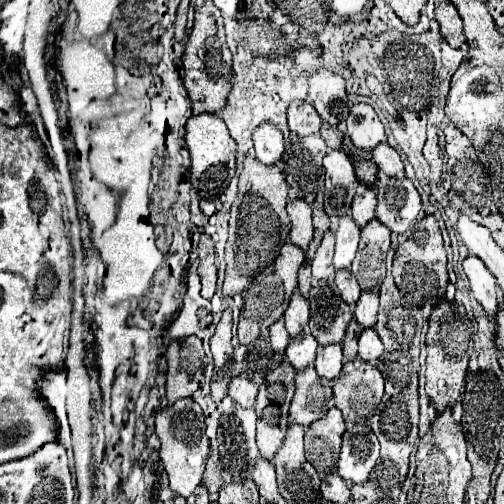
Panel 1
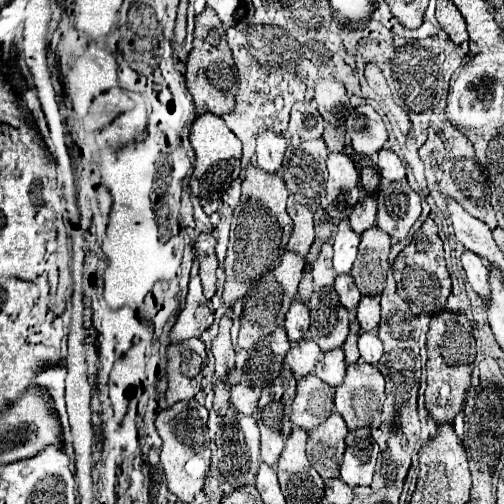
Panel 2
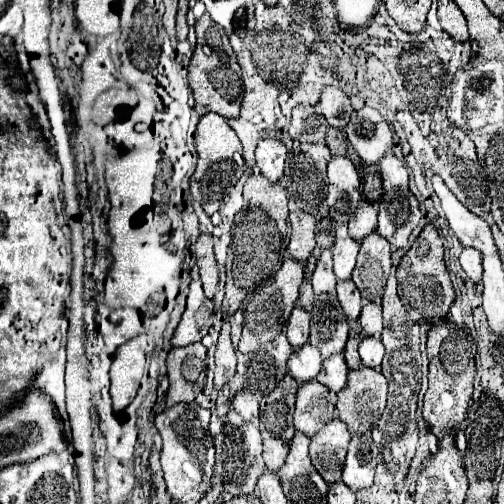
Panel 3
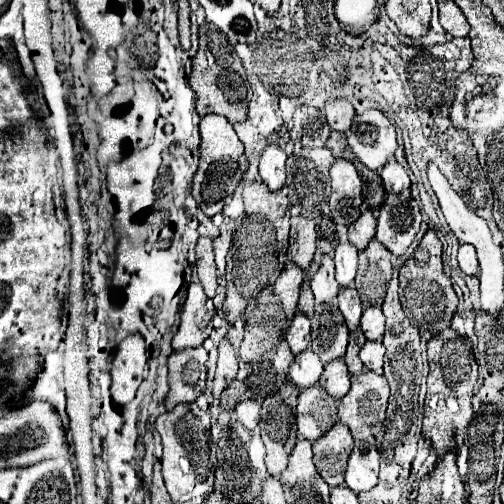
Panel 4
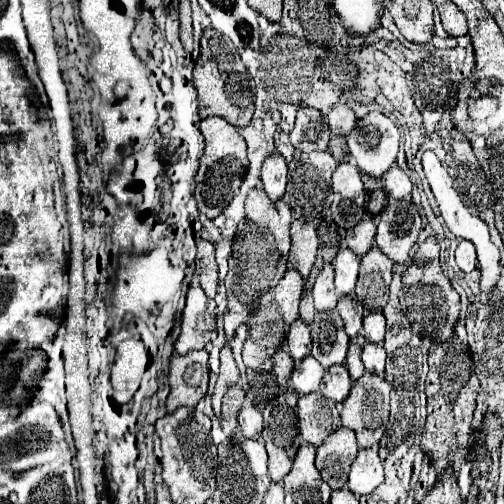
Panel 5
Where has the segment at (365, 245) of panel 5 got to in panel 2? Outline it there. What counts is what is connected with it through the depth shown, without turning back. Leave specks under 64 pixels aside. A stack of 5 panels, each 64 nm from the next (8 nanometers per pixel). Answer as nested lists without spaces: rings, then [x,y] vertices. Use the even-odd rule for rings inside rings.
[[[362,194],[356,208],[350,216],[350,226],[356,234],[362,234],[364,230],[372,228],[376,224],[376,196]]]

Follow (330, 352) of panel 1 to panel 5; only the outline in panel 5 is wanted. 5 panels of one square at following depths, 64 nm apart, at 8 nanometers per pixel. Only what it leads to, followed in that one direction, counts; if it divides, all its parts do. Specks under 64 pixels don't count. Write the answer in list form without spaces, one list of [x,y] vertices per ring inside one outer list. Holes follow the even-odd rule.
[[[340,366],[340,368],[330,368],[326,370],[324,374],[324,380],[320,384],[320,394],[332,402],[344,402],[350,394],[350,388],[352,388],[352,380],[350,380],[350,374],[346,370],[346,366]]]

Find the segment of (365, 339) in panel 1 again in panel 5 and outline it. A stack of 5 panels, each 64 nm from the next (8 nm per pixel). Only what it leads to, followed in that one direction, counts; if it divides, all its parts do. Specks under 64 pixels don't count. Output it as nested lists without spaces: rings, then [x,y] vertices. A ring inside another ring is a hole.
[[[366,344],[362,350],[362,362],[370,374],[384,376],[384,366],[386,366],[386,350],[376,344]]]

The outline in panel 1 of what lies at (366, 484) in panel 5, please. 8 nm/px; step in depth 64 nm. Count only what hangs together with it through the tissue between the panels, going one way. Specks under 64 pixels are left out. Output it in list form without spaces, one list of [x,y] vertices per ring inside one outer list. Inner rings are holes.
[[[354,424],[346,428],[338,460],[338,474],[346,480],[346,484],[368,482],[378,458],[378,450],[378,438],[366,424]]]

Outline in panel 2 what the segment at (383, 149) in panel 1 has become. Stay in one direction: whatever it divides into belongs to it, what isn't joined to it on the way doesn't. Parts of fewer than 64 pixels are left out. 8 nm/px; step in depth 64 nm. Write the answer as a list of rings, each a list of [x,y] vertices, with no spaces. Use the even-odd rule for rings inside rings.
[[[382,150],[378,152],[376,166],[380,168],[380,176],[388,182],[402,182],[406,180],[406,168],[402,160],[392,152],[392,150]]]

